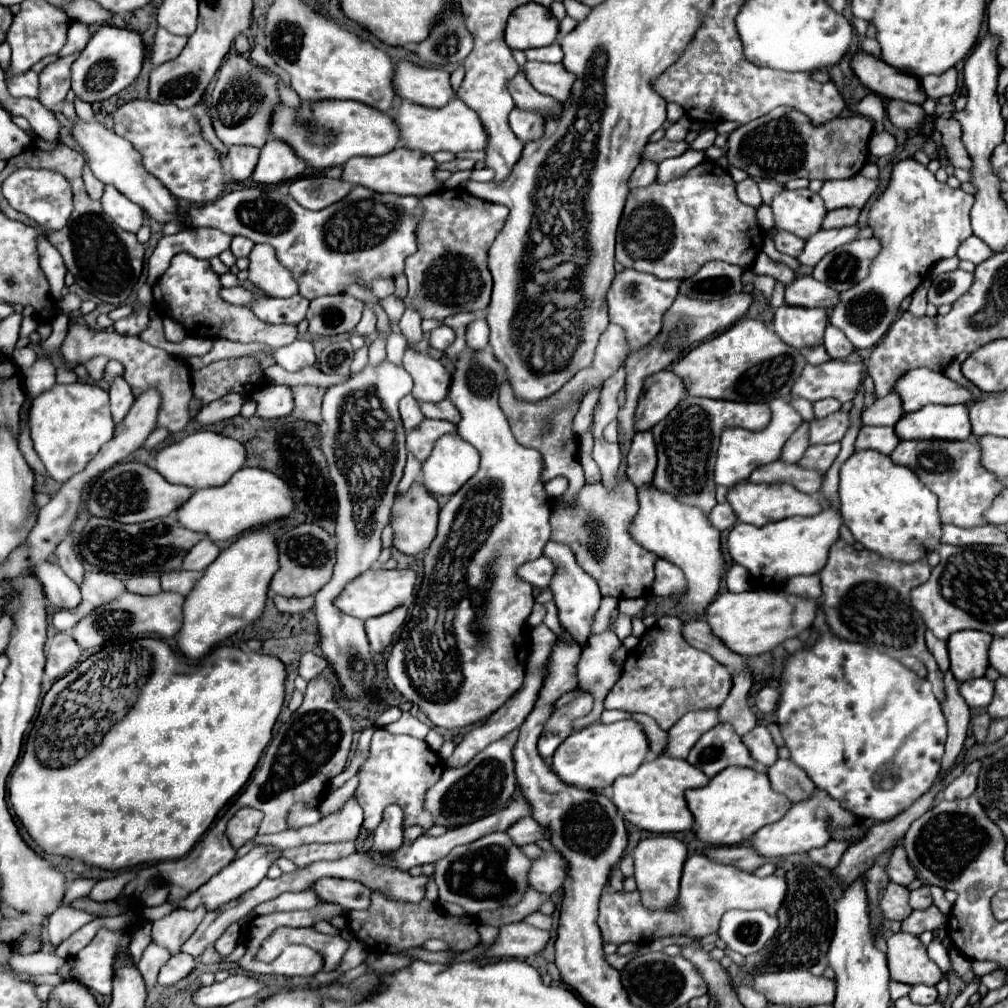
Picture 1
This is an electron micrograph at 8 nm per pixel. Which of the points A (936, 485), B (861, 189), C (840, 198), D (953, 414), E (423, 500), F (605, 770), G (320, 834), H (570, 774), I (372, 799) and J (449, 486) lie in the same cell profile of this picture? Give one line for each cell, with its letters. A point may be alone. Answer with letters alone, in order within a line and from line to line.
A
B C
D
E
F H
G
I
J

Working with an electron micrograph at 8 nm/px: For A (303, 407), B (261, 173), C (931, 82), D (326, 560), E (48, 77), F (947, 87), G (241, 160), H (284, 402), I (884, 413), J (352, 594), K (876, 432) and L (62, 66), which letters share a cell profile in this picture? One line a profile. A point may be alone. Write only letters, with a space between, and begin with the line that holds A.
A
B
C F
D
E L
G
H
I
J
K

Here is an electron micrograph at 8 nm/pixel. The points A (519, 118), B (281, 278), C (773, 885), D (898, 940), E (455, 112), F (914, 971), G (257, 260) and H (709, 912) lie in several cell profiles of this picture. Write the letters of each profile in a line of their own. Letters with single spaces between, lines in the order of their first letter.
A
B G
C H
D F
E

